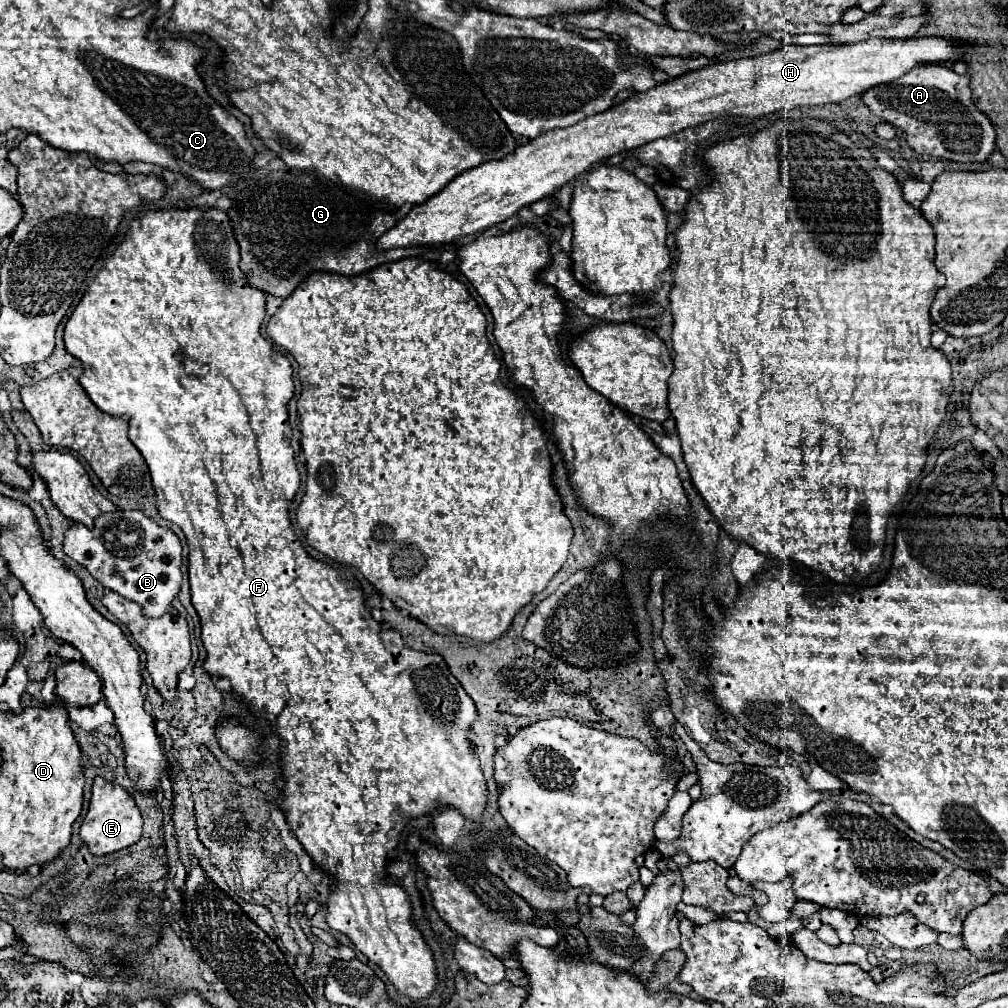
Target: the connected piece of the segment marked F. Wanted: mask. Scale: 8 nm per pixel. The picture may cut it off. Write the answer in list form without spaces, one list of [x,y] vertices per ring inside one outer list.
[[[170,208],[170,210],[148,210],[148,212],[144,212],[142,218],[140,218],[140,214],[138,214],[138,216],[128,224],[128,234],[126,234],[124,240],[120,242],[120,246],[118,246],[118,248],[114,250],[114,254],[104,262],[104,268],[100,270],[98,278],[94,278],[94,284],[90,284],[90,286],[86,288],[86,294],[82,296],[82,300],[80,300],[78,306],[74,308],[72,316],[68,318],[66,328],[64,328],[64,344],[66,344],[66,350],[68,350],[74,358],[78,358],[78,360],[82,362],[84,372],[82,372],[82,376],[80,376],[80,382],[82,382],[82,388],[86,390],[88,398],[92,398],[92,402],[94,402],[102,412],[106,412],[106,414],[112,414],[112,416],[126,416],[126,414],[128,414],[128,416],[130,416],[130,434],[128,434],[128,438],[130,438],[130,442],[140,450],[140,454],[144,456],[144,460],[146,460],[146,464],[148,464],[148,468],[150,468],[152,484],[154,484],[154,490],[156,490],[156,504],[158,504],[160,516],[162,516],[164,520],[170,520],[170,522],[178,524],[178,526],[182,528],[182,532],[186,534],[188,548],[190,548],[190,554],[188,554],[190,594],[192,594],[192,604],[194,604],[194,608],[196,608],[196,612],[198,612],[198,616],[200,616],[200,624],[202,624],[202,642],[204,642],[206,652],[208,652],[206,662],[204,662],[204,668],[208,670],[208,674],[214,674],[214,676],[220,676],[220,678],[226,676],[226,678],[232,682],[232,690],[234,690],[238,696],[242,696],[256,712],[266,712],[266,714],[272,718],[272,724],[276,726],[278,734],[280,734],[282,740],[284,740],[284,754],[282,754],[284,790],[282,790],[282,792],[284,792],[284,806],[286,806],[286,822],[288,822],[292,834],[300,840],[300,844],[302,844],[302,846],[306,848],[306,852],[310,854],[312,862],[314,862],[316,866],[320,866],[322,870],[326,870],[326,872],[336,880],[336,884],[334,884],[336,888],[334,888],[334,892],[328,896],[328,916],[326,916],[328,926],[330,926],[332,930],[338,930],[338,932],[346,934],[346,936],[354,942],[356,950],[360,950],[368,960],[376,962],[376,964],[386,972],[388,980],[398,988],[400,994],[408,994],[412,1000],[422,1000],[422,998],[426,998],[426,996],[436,988],[434,958],[432,958],[432,952],[430,952],[430,948],[426,946],[422,934],[420,934],[420,932],[414,928],[414,924],[412,924],[412,918],[410,918],[410,916],[412,916],[412,908],[410,908],[410,898],[408,898],[408,894],[406,894],[400,886],[396,886],[396,884],[386,884],[386,882],[384,882],[384,878],[386,878],[386,854],[388,854],[390,850],[396,848],[396,832],[402,832],[404,824],[406,824],[410,818],[428,814],[428,812],[438,810],[438,808],[442,808],[442,806],[456,808],[456,810],[460,810],[462,816],[472,818],[474,822],[480,822],[482,810],[484,810],[484,806],[486,806],[488,790],[486,790],[486,780],[484,780],[482,770],[480,770],[480,762],[478,762],[478,758],[476,758],[476,754],[474,754],[474,750],[472,750],[470,738],[468,738],[468,734],[470,734],[470,724],[478,718],[478,712],[476,712],[476,706],[474,706],[472,698],[462,690],[460,682],[450,674],[446,662],[444,662],[438,654],[426,654],[426,652],[412,650],[412,648],[402,640],[402,636],[400,636],[398,630],[394,630],[394,628],[382,628],[382,626],[372,618],[370,610],[364,606],[364,592],[362,592],[360,584],[358,584],[354,578],[342,578],[340,572],[338,572],[332,564],[314,560],[314,558],[304,550],[304,546],[302,546],[302,542],[298,540],[298,536],[294,534],[294,528],[292,528],[292,522],[290,522],[288,506],[290,506],[290,502],[294,500],[294,496],[296,496],[296,492],[298,492],[298,488],[300,488],[300,472],[298,472],[298,468],[296,468],[294,454],[292,454],[292,448],[290,448],[290,426],[288,426],[288,412],[286,412],[286,404],[288,404],[288,400],[290,400],[292,394],[294,394],[292,366],[290,366],[290,362],[288,362],[286,356],[280,356],[280,366],[274,364],[274,360],[272,360],[274,346],[272,346],[268,340],[264,340],[262,334],[260,334],[260,326],[262,326],[262,320],[264,320],[264,316],[266,316],[266,296],[264,296],[260,290],[254,290],[254,288],[250,288],[250,286],[246,284],[244,274],[242,274],[242,270],[238,268],[238,260],[240,260],[238,242],[236,242],[236,238],[234,238],[232,226],[230,226],[230,222],[228,222],[226,212],[222,212],[222,210],[218,210],[218,208],[184,208],[184,210],[180,210],[180,208]]]

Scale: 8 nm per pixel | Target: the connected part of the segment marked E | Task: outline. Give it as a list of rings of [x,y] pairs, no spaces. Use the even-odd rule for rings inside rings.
[[[96,776],[92,786],[90,808],[80,826],[80,838],[86,842],[90,852],[96,856],[110,854],[132,846],[134,842],[140,840],[140,836],[142,836],[142,816],[132,796],[120,784],[112,784],[106,778]]]

